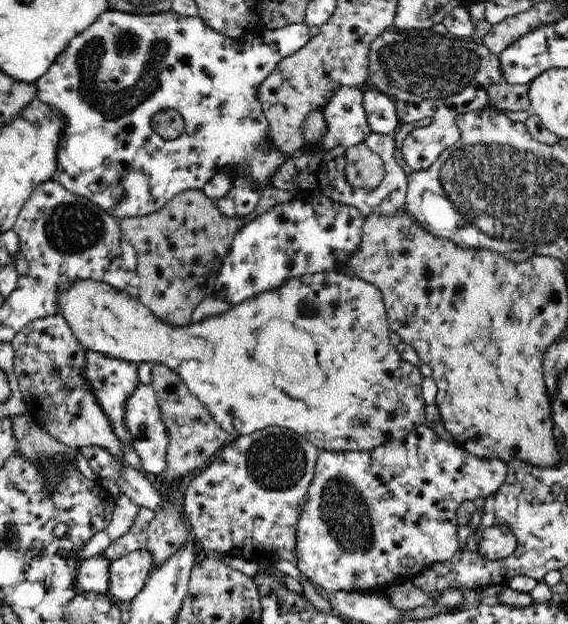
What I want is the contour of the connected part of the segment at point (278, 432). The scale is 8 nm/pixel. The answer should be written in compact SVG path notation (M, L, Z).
M269 427L245 436L238 435L235 442L218 452L213 462L184 486L183 512L191 521L196 540L206 552L216 551L247 562L261 564L283 560L297 564L297 527L320 451L303 435L287 428Z

